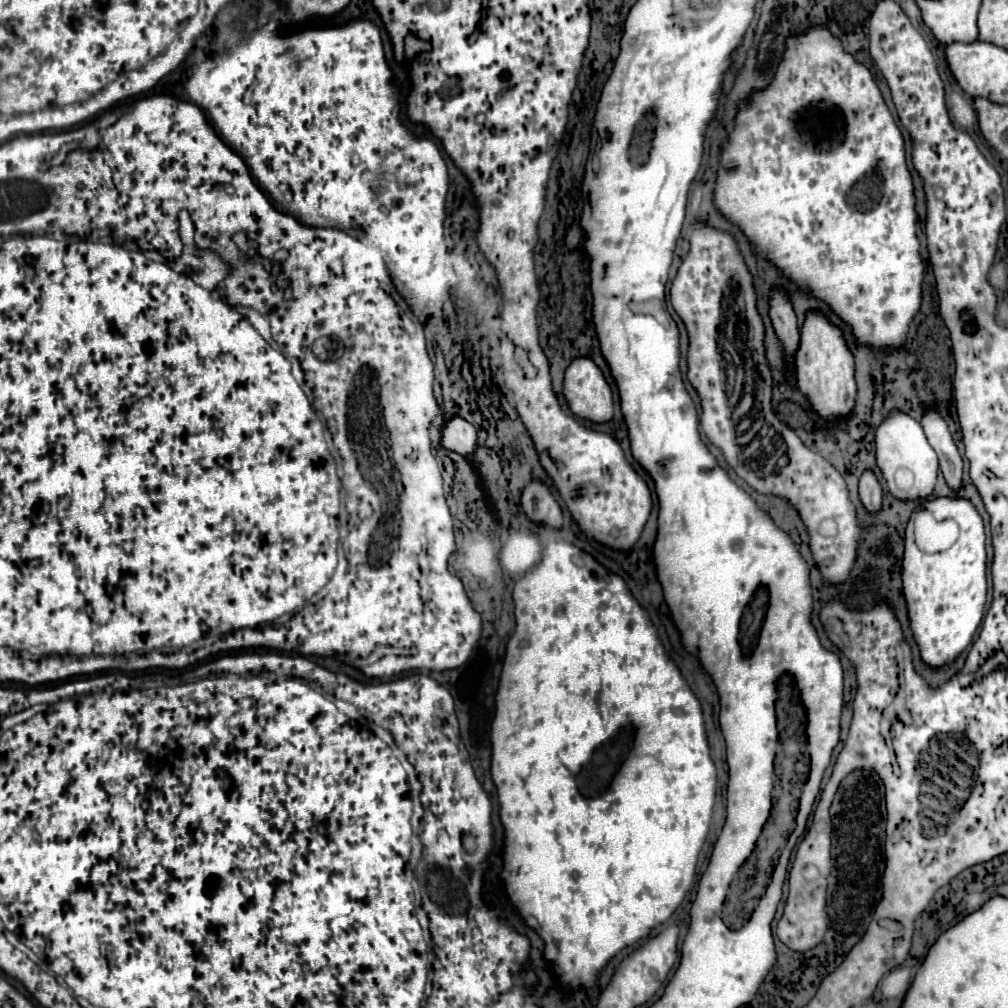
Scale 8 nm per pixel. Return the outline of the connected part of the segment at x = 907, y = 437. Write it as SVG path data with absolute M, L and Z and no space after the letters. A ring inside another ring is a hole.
M892 411L886 421L876 429L876 465L886 481L888 493L900 501L926 499L934 493L938 475L938 459L930 447L922 425L902 411Z

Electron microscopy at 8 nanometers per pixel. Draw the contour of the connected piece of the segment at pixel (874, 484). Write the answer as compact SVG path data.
M864 471L860 477L860 501L868 513L878 513L882 509L882 487L872 471Z

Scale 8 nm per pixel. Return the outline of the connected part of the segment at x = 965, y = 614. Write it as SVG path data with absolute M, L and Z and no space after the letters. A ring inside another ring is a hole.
M932 499L926 503L926 509L940 521L954 519L960 527L958 541L940 553L922 553L914 543L912 525L906 529L904 539L902 583L910 631L920 649L922 663L930 669L938 669L958 659L958 655L972 643L982 621L986 603L986 535L980 515L966 499Z

